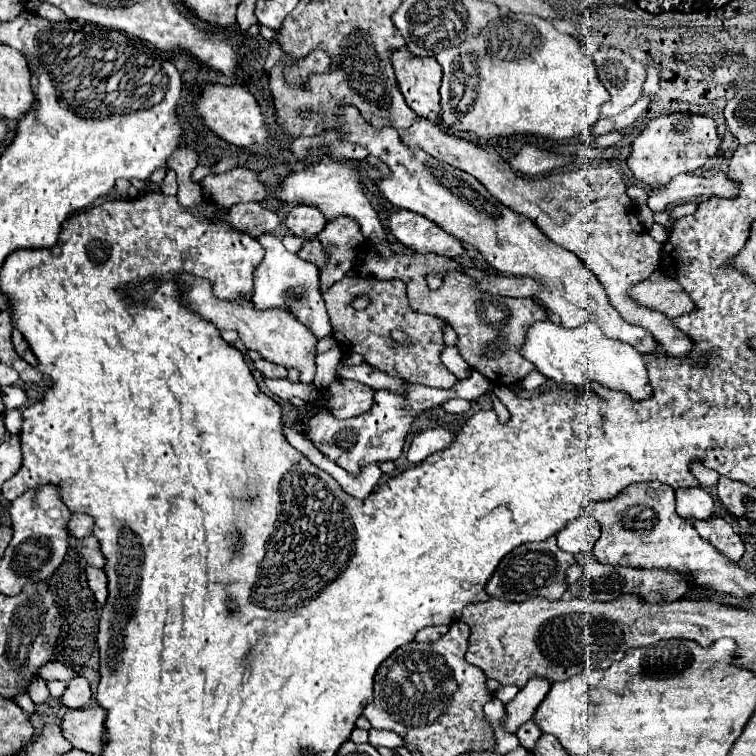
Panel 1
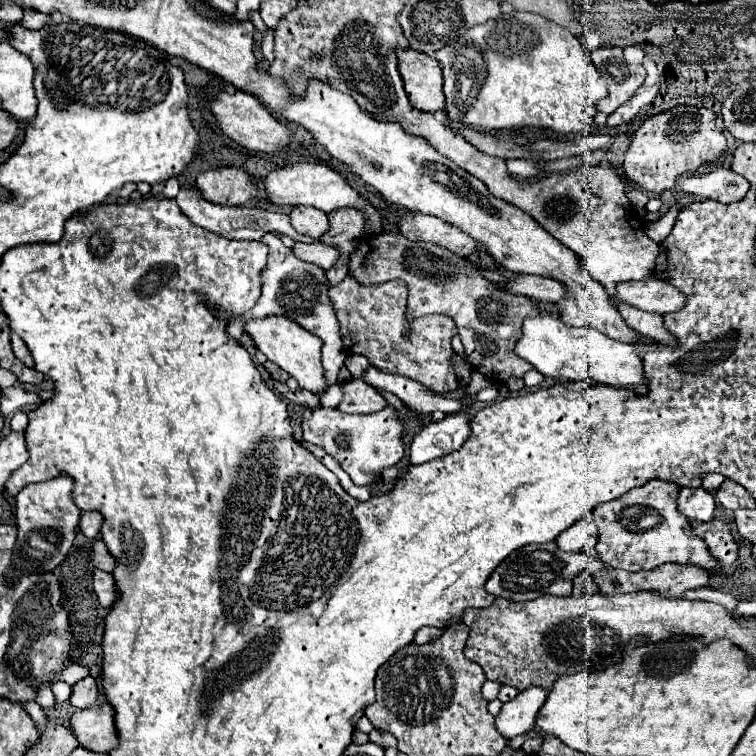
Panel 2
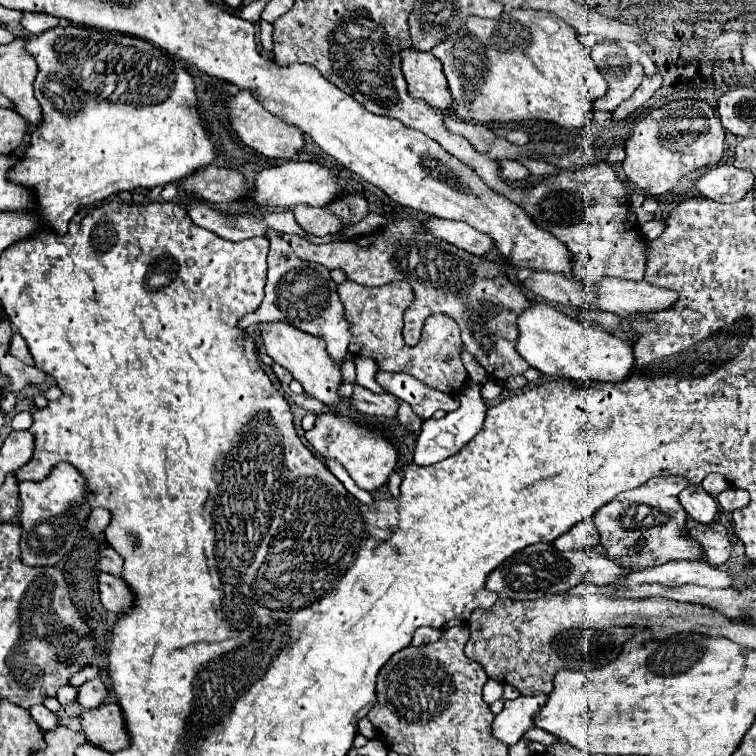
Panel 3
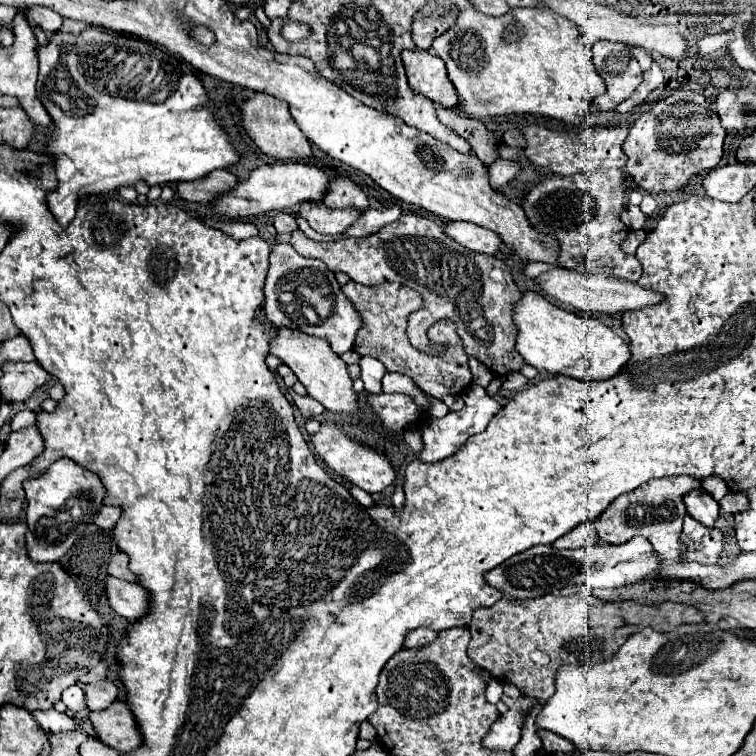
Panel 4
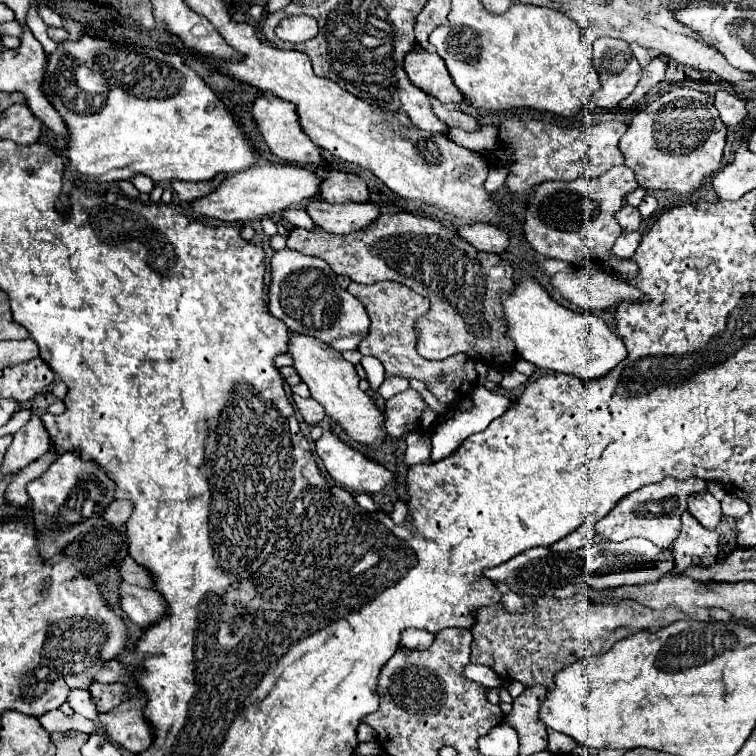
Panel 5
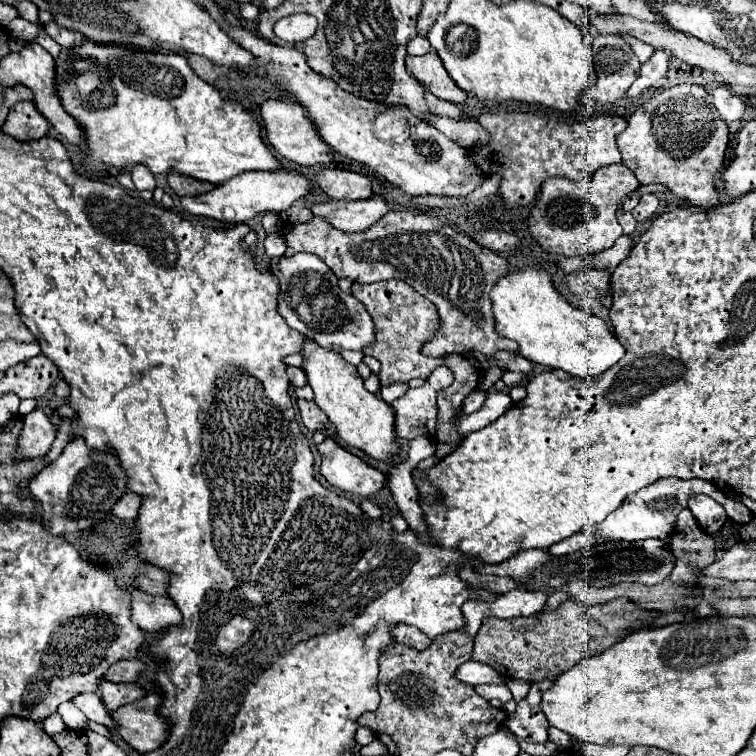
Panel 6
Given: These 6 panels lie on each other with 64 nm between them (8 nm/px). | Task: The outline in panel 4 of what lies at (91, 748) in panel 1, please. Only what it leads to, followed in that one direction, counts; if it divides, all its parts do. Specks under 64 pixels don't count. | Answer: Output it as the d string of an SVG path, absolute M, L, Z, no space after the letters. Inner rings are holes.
M114 702L102 712L90 712L88 718L92 720L98 738L118 752L132 752L144 742L128 702Z

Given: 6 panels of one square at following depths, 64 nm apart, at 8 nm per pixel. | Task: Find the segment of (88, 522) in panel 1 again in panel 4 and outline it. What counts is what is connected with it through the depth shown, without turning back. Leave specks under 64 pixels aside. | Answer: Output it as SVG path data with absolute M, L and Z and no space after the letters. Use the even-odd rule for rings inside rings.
M104 506L96 516L94 516L94 524L98 524L104 530L112 530L116 526L116 522L122 516L122 508L118 506Z

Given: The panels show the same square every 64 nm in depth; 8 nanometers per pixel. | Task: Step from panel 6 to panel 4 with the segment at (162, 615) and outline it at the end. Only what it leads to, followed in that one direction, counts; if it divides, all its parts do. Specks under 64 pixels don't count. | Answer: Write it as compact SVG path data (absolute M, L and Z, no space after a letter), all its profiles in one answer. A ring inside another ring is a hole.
M106 578L106 594L112 610L130 622L140 620L150 610L150 594L138 584L130 584L118 578Z

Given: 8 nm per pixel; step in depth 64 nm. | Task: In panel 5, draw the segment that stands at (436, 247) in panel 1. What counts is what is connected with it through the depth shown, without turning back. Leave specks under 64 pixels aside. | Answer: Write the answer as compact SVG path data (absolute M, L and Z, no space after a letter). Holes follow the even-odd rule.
M472 224L472 226L464 226L458 228L458 234L468 240L476 250L482 252L494 252L494 254L502 254L508 250L510 246L510 238L504 230L490 226L490 224Z

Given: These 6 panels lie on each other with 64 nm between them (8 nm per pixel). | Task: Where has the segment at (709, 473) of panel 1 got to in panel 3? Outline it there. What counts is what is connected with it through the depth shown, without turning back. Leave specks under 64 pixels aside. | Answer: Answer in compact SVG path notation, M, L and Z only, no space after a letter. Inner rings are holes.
M708 474L704 480L702 480L702 484L700 484L702 488L706 488L714 498L720 494L720 492L724 492L726 490L726 486L728 486L728 482L726 480L722 480L722 476L718 476L718 474Z

